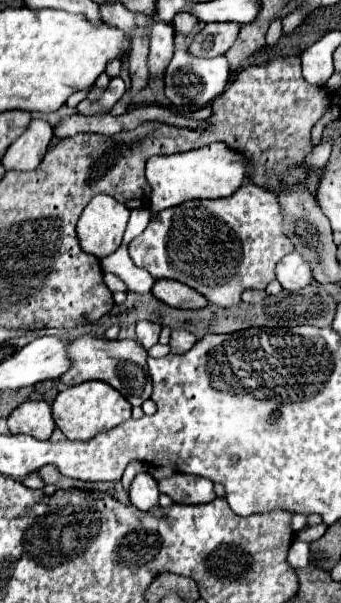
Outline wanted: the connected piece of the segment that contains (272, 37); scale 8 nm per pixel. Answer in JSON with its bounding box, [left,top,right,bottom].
[266,18,282,47]

